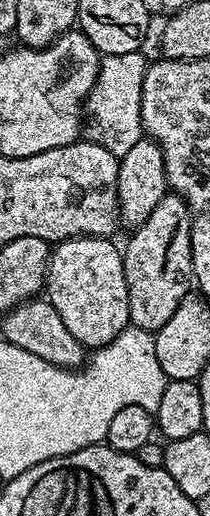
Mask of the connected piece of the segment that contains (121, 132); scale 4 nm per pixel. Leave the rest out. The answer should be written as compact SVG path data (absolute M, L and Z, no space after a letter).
M141 50L104 55L95 84L83 103L84 113L89 113L89 123L85 126L84 137L88 141L98 142L103 148L107 148L107 152L111 152L111 156L119 160L127 156L127 151L134 144L139 144L143 136L141 93L147 65L147 58L143 55Z

